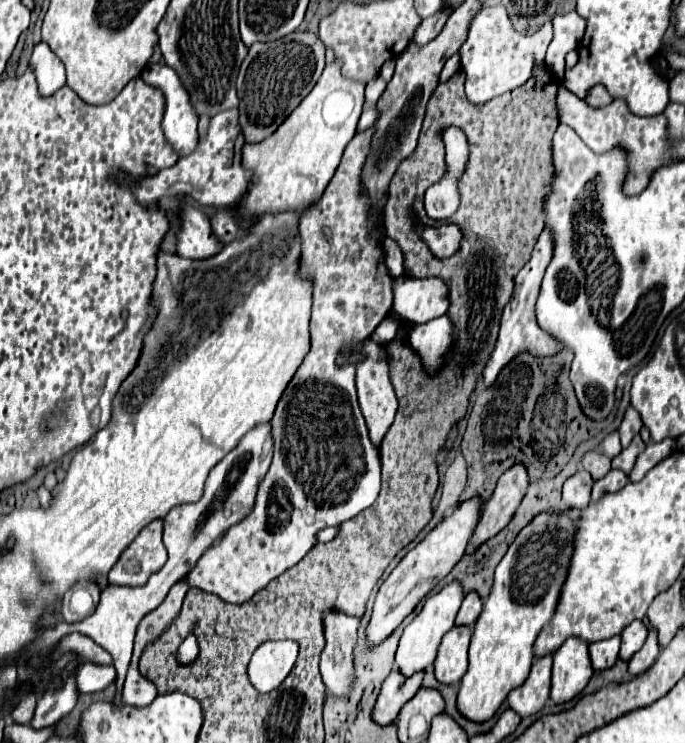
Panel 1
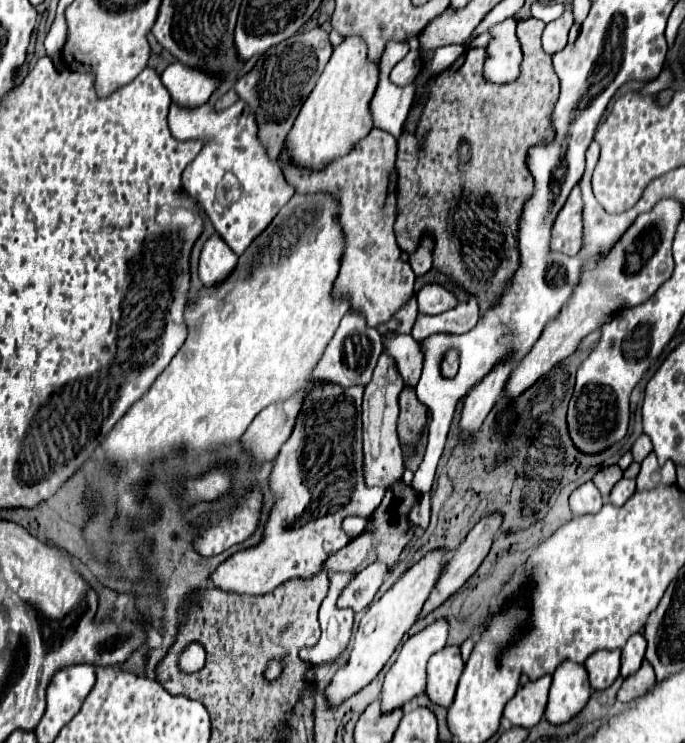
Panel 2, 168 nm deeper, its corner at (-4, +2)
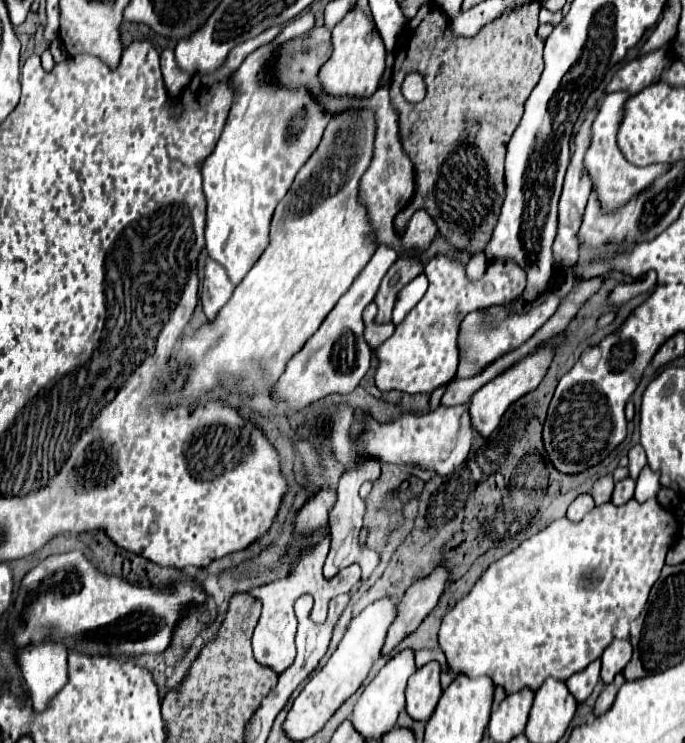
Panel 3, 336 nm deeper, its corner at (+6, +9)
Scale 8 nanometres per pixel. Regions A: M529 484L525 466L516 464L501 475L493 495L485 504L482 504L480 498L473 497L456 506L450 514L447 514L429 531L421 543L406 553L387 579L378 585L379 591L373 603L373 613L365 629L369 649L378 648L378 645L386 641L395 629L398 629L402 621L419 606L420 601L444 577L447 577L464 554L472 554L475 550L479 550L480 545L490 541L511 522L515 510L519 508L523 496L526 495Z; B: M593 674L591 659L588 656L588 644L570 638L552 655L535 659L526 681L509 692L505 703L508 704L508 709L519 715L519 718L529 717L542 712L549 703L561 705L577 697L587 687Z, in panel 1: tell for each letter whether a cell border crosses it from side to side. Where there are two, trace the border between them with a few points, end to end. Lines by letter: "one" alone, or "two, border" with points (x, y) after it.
A: two, border (482, 504), (479, 510), (478, 521), (471, 531), (467, 552)
B: two, border (552, 655), (550, 679), (549, 702)

